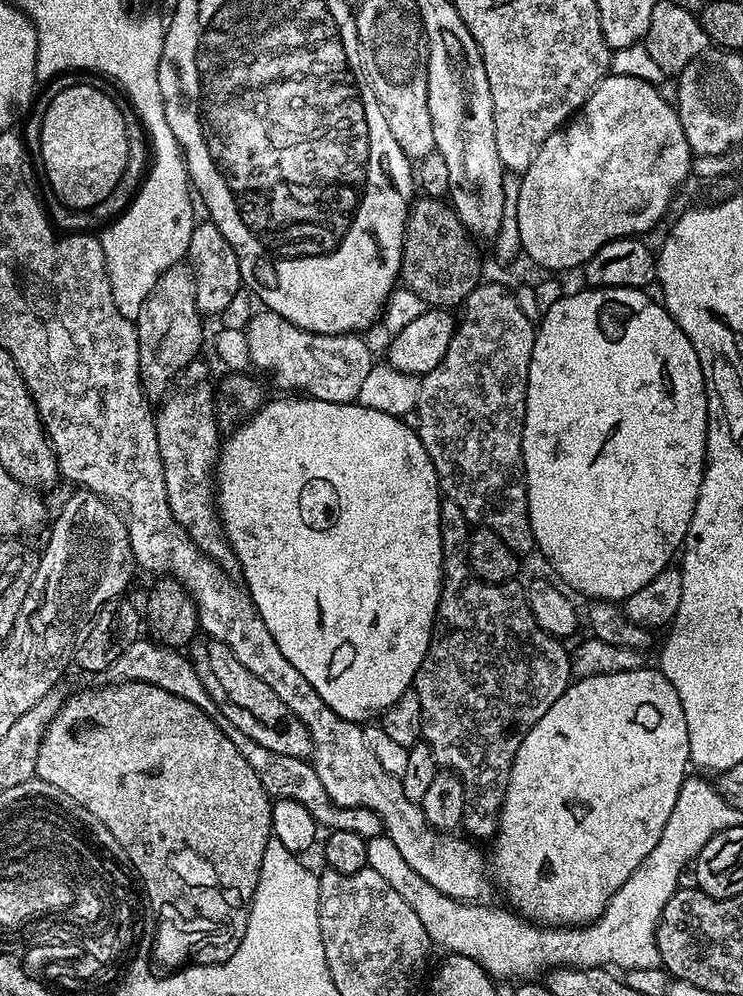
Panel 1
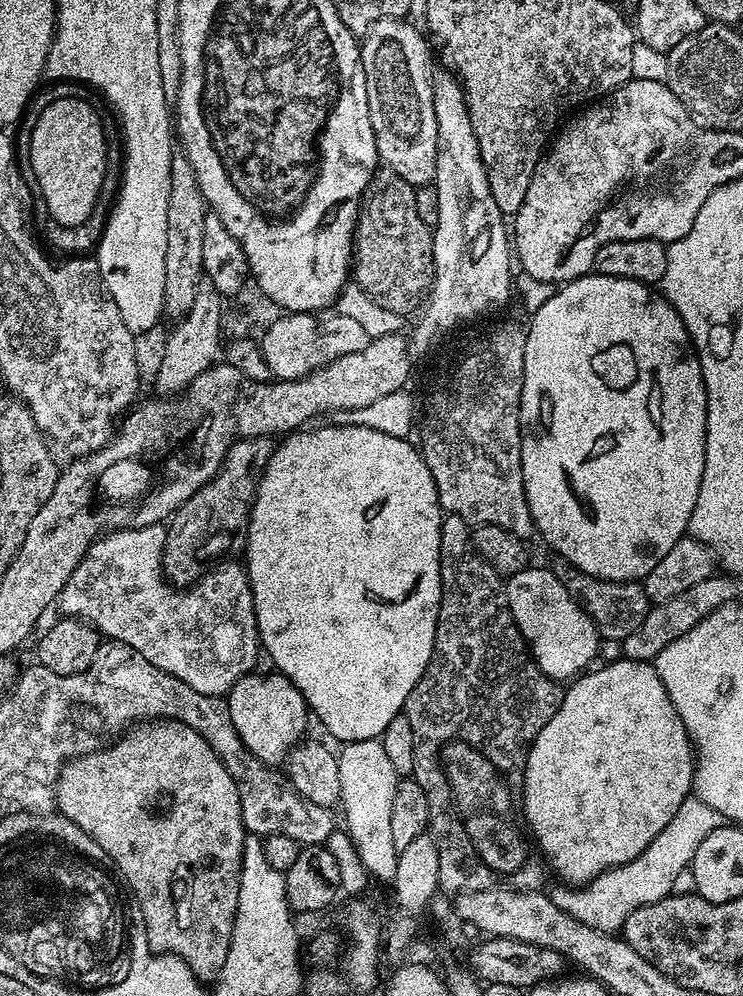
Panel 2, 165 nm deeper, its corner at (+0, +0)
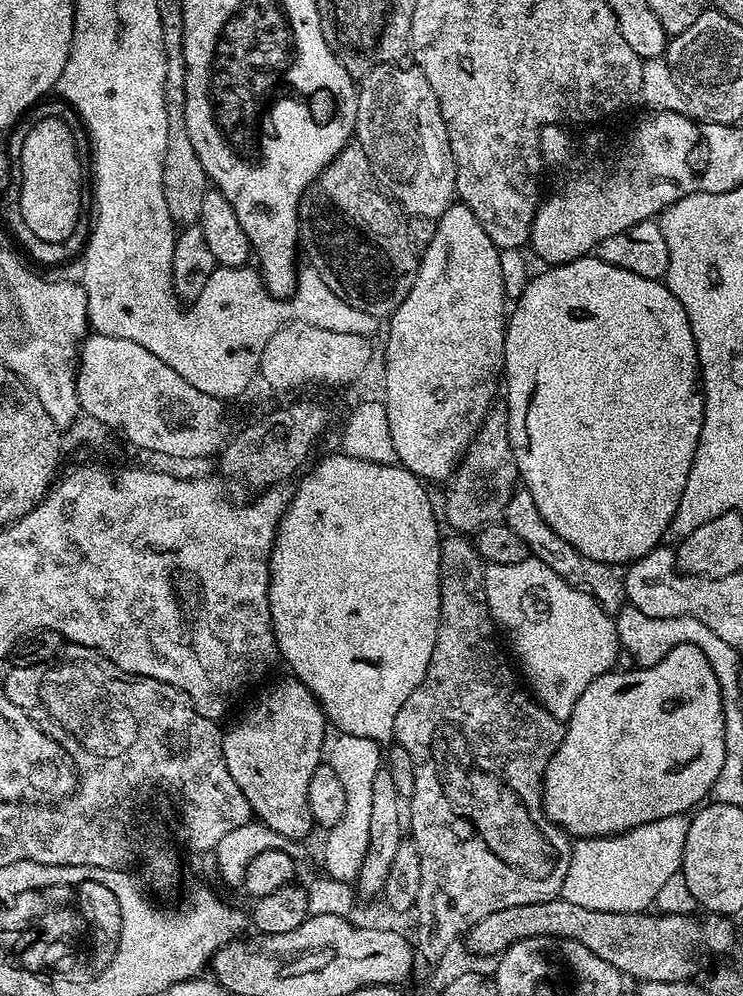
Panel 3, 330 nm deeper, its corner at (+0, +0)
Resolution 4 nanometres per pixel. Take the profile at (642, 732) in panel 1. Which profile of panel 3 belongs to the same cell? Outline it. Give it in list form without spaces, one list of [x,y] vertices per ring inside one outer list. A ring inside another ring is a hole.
[[[699,643],[674,646],[674,650],[670,650],[649,664],[652,664],[649,668],[632,668],[629,672],[613,670],[596,676],[594,682],[590,682],[590,686],[582,690],[582,698],[574,702],[574,710],[564,724],[562,742],[558,750],[554,750],[544,771],[544,812],[548,815],[548,819],[559,828],[563,828],[569,837],[617,836],[619,832],[628,832],[640,824],[649,824],[658,822],[662,818],[691,813],[697,805],[709,799],[714,778],[718,778],[718,770],[722,770],[722,758],[726,758],[724,701],[720,699],[720,687],[714,670],[706,658],[704,648]]]

